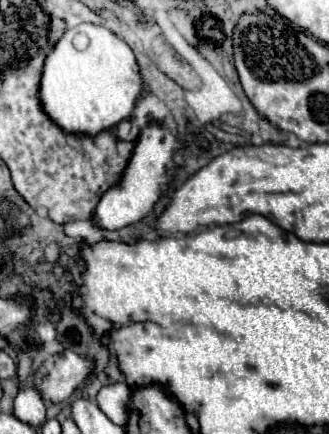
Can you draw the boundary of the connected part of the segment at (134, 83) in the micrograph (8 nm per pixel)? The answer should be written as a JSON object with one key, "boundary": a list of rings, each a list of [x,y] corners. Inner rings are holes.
{"boundary":[[[79,24],[65,30],[45,56],[39,82],[43,112],[67,134],[79,136],[97,136],[121,120],[133,118],[143,92],[145,84],[133,50],[113,32],[95,24]]]}

